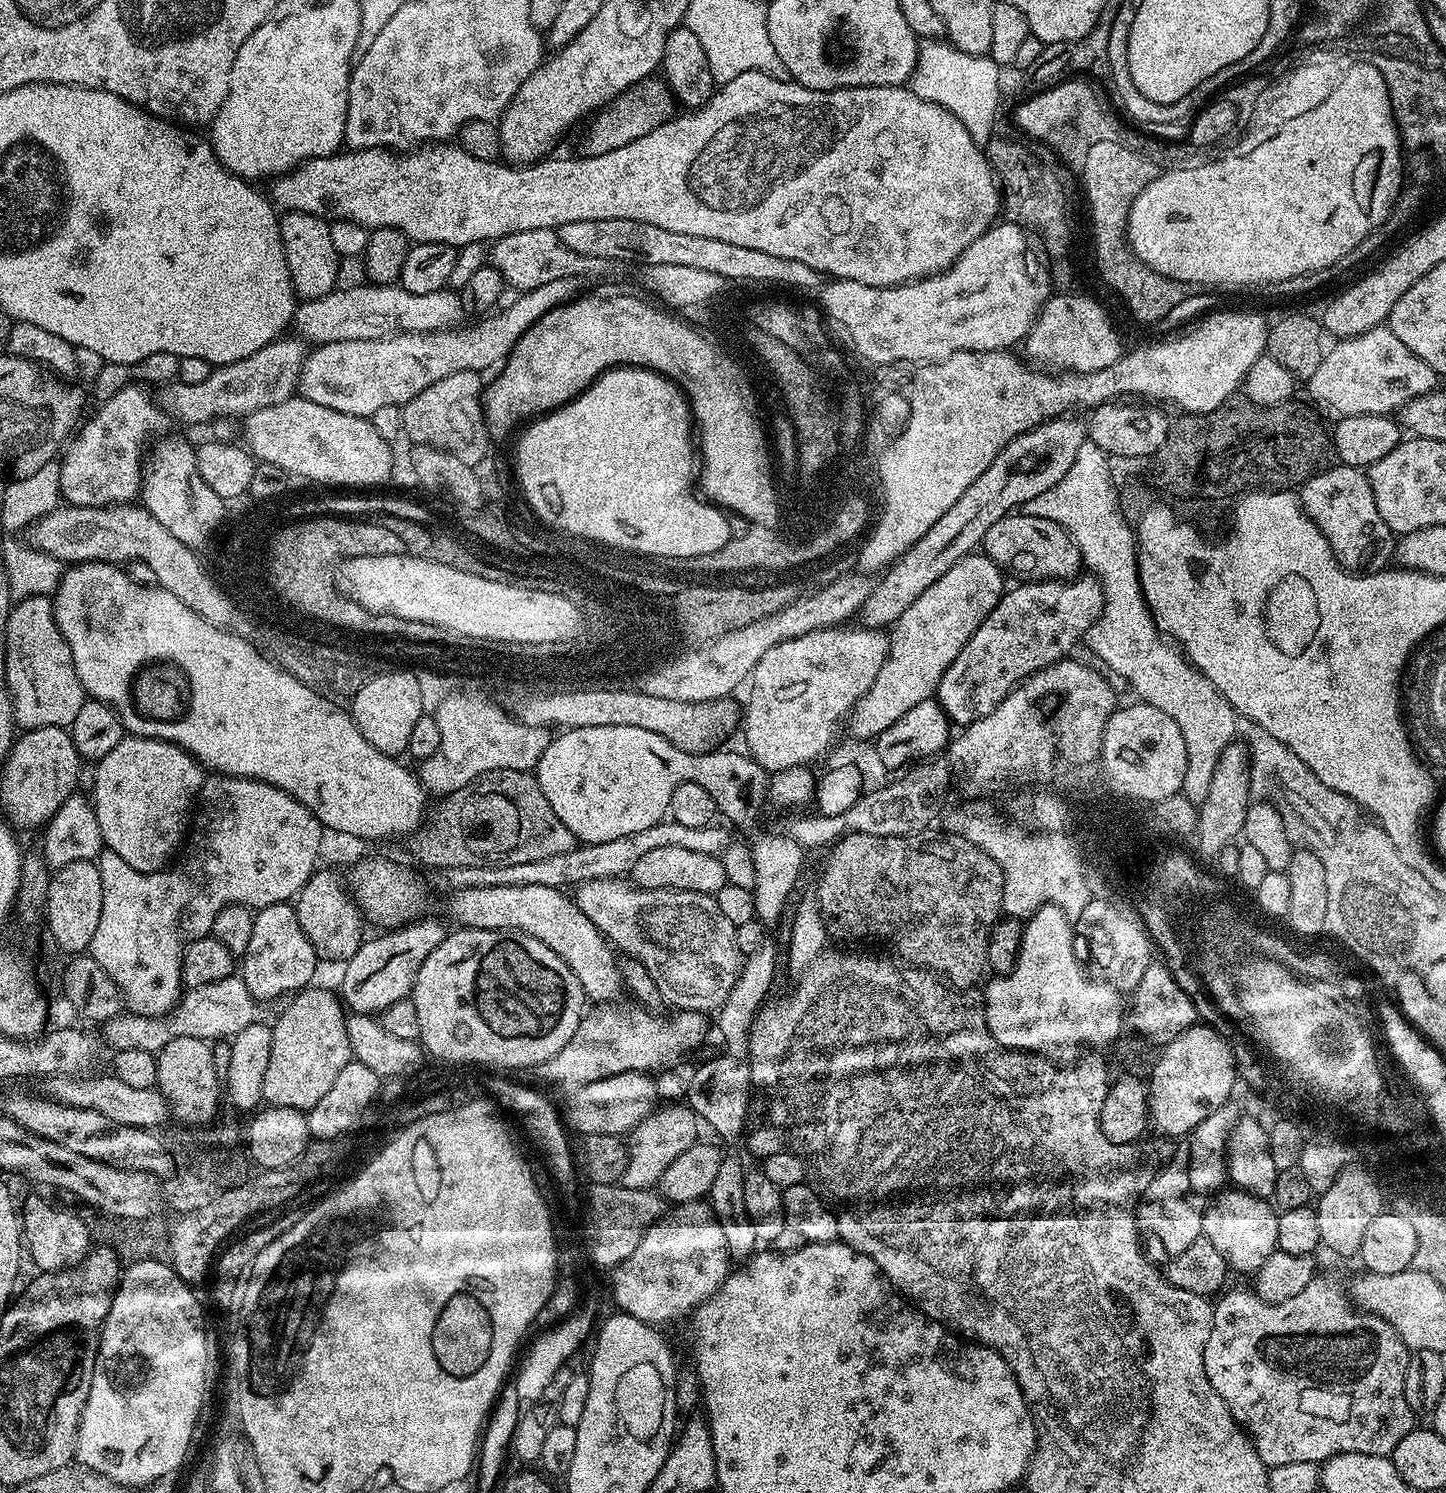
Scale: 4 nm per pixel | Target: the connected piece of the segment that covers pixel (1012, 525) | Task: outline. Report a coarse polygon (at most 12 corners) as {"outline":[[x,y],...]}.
{"outline":[[1003,516],[982,545],[1020,582],[1070,580],[1080,551],[1048,517]]}

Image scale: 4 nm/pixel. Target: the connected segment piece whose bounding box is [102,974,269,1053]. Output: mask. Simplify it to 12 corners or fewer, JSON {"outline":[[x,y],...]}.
{"outline":[[233,974],[188,988],[165,1016],[102,1026],[113,1053],[235,1038],[269,1018]]}

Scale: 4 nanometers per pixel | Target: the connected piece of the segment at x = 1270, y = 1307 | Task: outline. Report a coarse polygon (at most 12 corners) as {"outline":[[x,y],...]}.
{"outline":[[1324,1274],[1225,1291],[1206,1378],[1268,1468],[1391,1457],[1410,1349]]}

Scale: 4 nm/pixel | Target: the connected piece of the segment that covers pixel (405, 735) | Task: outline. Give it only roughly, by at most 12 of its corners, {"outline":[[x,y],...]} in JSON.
{"outline":[[412,670],[369,675],[351,697],[362,738],[407,753],[426,712]]}

